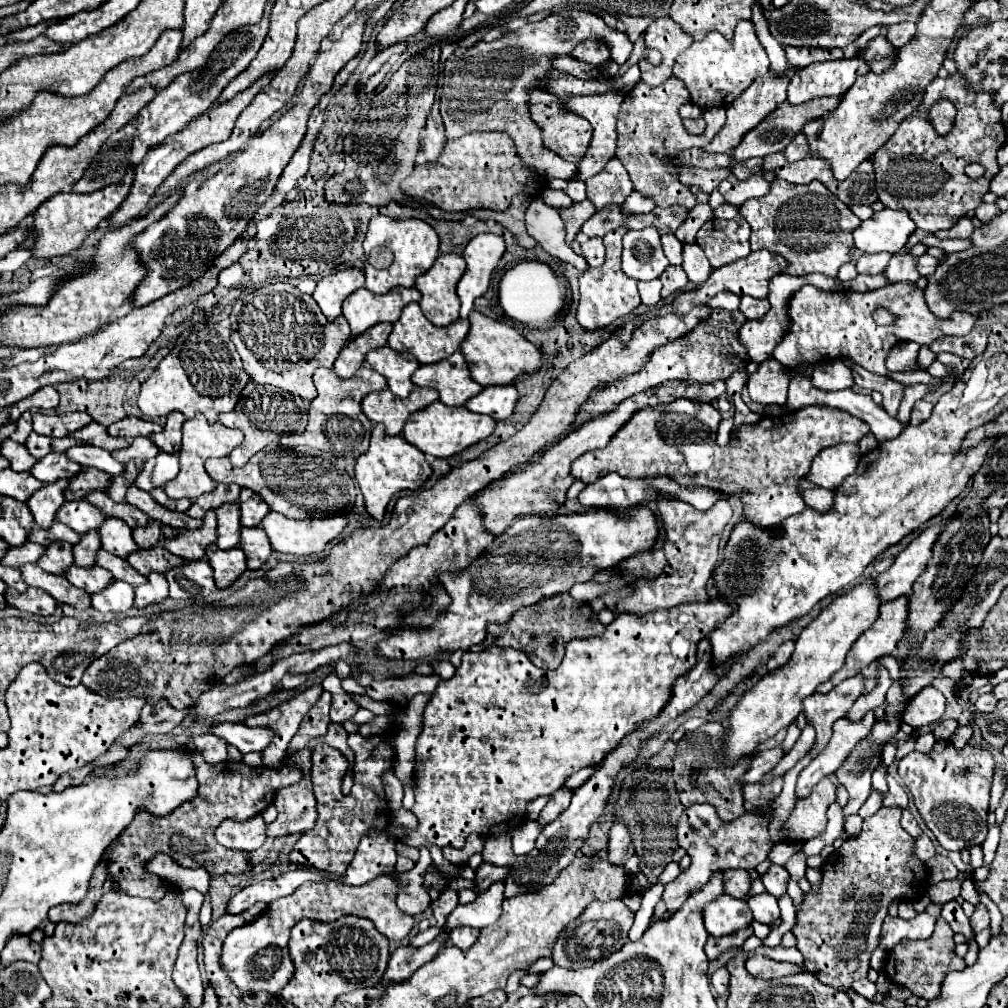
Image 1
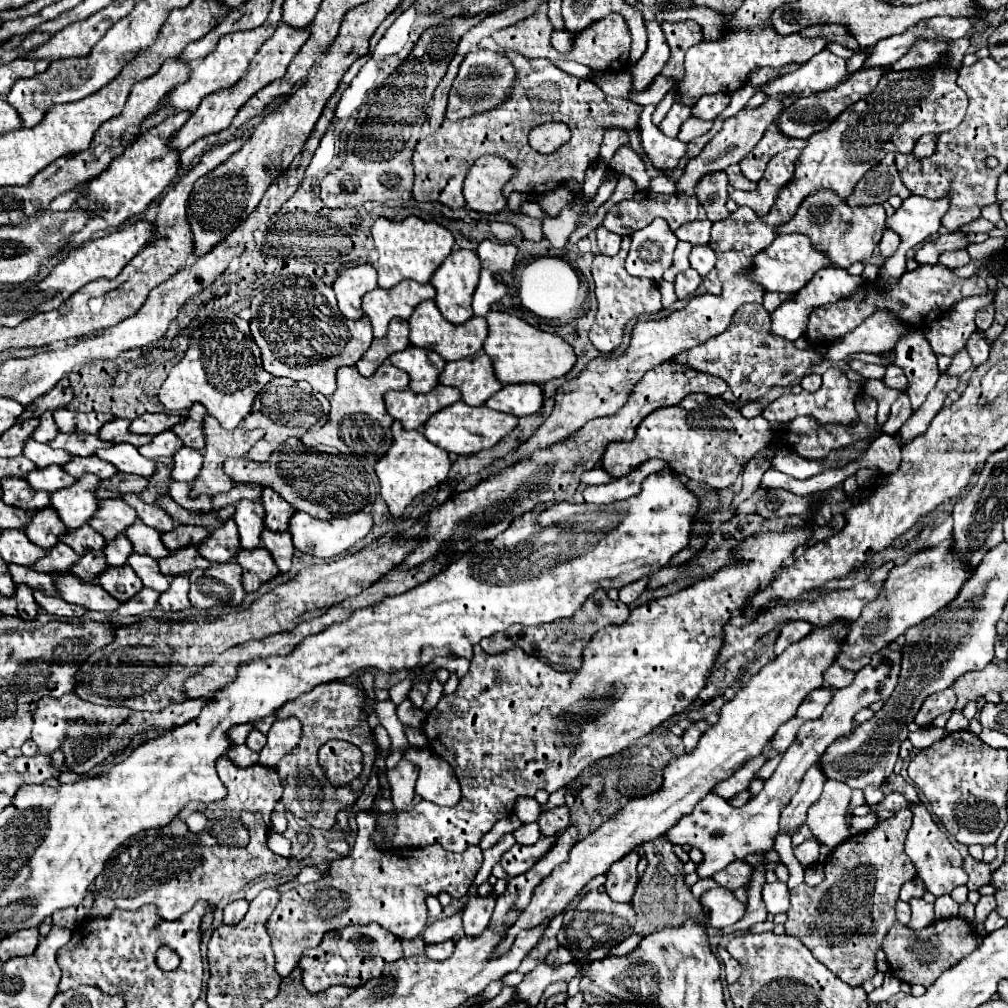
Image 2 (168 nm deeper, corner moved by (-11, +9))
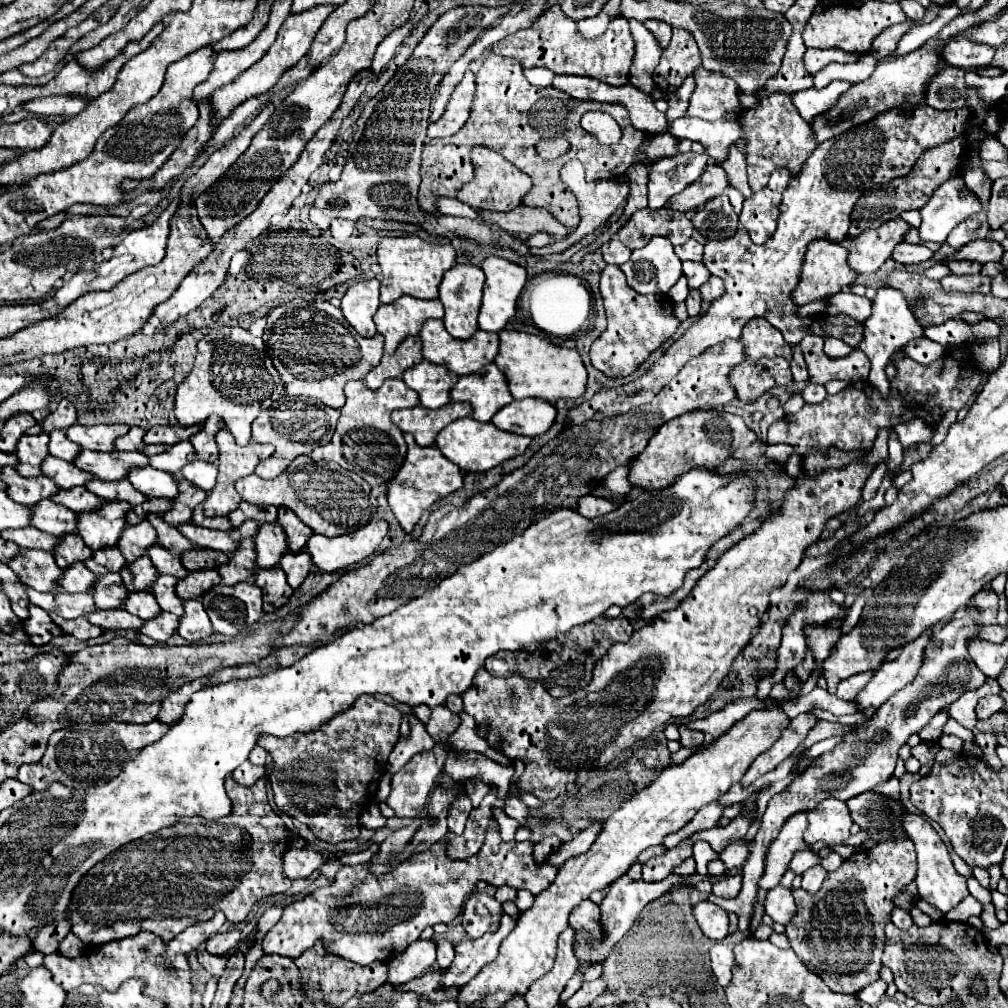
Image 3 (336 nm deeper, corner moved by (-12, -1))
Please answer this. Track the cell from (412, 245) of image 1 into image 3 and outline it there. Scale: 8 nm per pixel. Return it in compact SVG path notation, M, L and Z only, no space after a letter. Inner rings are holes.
M418 235L382 237L378 243L378 263L382 267L382 303L392 303L402 295L412 295L418 299L436 299L444 271L448 271L456 263L456 251L452 245L430 243Z

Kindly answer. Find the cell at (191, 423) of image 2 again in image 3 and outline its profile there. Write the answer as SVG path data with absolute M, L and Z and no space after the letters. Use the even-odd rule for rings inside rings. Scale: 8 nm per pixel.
M208 417L204 421L202 429L188 439L192 443L194 451L196 451L196 459L202 459L202 461L208 461L208 463L216 463L218 447L216 447L216 441L214 441L214 435L220 429L222 429L222 419L220 417Z

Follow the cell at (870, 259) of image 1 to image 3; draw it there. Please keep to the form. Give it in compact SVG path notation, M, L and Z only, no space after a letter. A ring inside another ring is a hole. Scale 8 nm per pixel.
M904 241L898 247L894 247L894 251L892 251L892 259L898 261L898 263L904 263L904 265L922 263L922 261L926 261L930 257L932 257L932 251L928 247L910 245L910 243L904 243Z

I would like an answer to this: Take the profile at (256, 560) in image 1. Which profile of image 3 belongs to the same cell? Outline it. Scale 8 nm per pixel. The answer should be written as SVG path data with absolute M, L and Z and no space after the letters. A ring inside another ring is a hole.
M286 551L286 555L282 555L282 559L280 559L280 567L286 573L290 587L298 589L300 583L306 579L310 567L312 567L310 555L306 551L300 551L300 553Z

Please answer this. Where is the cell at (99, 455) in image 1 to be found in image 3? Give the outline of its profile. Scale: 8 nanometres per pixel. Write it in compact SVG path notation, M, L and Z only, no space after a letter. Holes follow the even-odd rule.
M132 467L126 479L134 485L134 489L142 491L148 497L166 497L174 499L178 489L174 483L174 475L166 471L158 471L152 467Z

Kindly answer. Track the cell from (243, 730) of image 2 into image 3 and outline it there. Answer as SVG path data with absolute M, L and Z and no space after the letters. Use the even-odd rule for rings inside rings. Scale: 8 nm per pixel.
M362 695L350 711L334 715L330 723L322 723L322 727L310 735L288 735L286 739L262 735L258 745L264 747L276 763L270 785L278 809L308 825L310 831L326 843L356 839L360 835L358 817L366 803L376 797L384 763L398 741L400 721L402 715L396 707Z

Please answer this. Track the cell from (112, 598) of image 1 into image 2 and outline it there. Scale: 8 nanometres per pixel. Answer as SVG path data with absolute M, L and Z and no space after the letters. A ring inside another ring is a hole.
M141 589L141 593L137 593L137 597L133 597L133 601L127 601L119 607L119 615L137 615L137 617L145 617L149 611L155 609L155 605L159 603L159 593L153 589Z

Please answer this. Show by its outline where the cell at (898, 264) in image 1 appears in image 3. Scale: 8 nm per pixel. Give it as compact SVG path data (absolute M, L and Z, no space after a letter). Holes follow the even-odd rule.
M974 241L974 243L966 243L966 247L958 249L954 255L946 257L944 263L952 261L952 259L970 259L970 261L978 261L978 263L988 263L988 261L998 261L1002 257L1004 249L1000 247L1000 243L996 241Z

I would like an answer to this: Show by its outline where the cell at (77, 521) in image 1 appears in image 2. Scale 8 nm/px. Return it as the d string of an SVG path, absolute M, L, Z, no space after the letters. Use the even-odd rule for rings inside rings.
M103 499L101 509L97 509L97 517L89 521L97 533L101 533L107 541L123 535L137 521L137 511L127 505L123 499Z

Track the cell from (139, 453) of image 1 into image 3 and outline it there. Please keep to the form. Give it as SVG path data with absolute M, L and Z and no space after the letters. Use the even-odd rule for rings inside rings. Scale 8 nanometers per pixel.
M188 441L174 443L164 453L152 455L148 459L150 467L162 469L162 471L168 471L168 473L178 473L190 461L194 461L194 449L192 449L192 445Z

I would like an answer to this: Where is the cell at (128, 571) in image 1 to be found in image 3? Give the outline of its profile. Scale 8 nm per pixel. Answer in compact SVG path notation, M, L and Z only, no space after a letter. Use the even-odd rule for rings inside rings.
M158 575L158 579L150 585L150 593L158 599L158 605L164 611L170 611L174 615L182 615L182 601L176 595L176 583L178 579L174 579L172 575Z

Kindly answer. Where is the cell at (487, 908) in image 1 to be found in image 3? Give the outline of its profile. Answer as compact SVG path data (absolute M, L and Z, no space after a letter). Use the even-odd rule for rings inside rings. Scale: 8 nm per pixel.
M418 939L402 955L388 963L388 983L400 985L414 977L420 977L426 969L436 963L436 943Z

